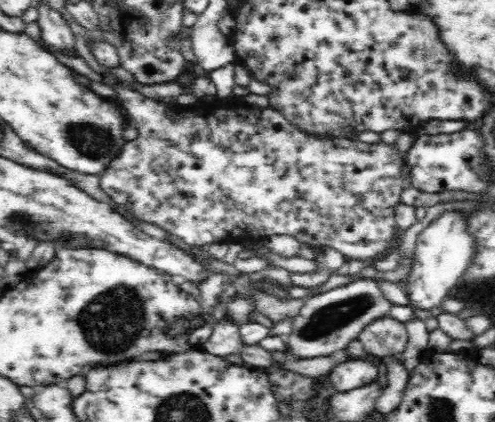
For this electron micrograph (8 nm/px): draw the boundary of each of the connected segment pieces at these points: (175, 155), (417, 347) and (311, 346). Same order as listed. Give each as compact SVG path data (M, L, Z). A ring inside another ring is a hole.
M104 74L104 75L102 75L102 76L103 76L103 77L104 77L104 80L106 80L106 84L108 84L108 86L110 86L110 88L112 88L112 90L114 90L114 92L116 92L116 94L117 94L117 96L118 96L118 98L117 98L117 100L118 100L118 101L119 101L119 104L120 104L120 106L121 106L121 107L122 107L122 108L123 108L123 109L124 109L124 110L125 110L125 113L126 113L126 116L128 116L128 118L130 118L130 120L132 120L132 121L133 121L133 122L134 122L134 124L135 124L135 125L136 125L136 128L137 128L137 131L138 131L138 137L137 137L137 138L136 138L136 139L135 139L135 140L132 140L132 141L128 141L128 142L127 142L127 143L126 143L126 144L125 144L125 145L124 145L124 146L123 146L123 147L122 147L122 150L121 150L121 151L120 151L120 154L119 154L119 155L118 155L118 156L117 156L117 157L116 157L116 158L114 158L114 160L113 160L113 162L112 162L112 163L110 163L110 166L109 166L109 167L108 167L108 168L107 168L107 169L106 169L106 170L105 170L105 171L104 171L104 172L103 172L103 173L102 173L102 174L100 174L100 176L99 176L99 185L100 185L100 186L101 186L101 189L102 189L102 190L103 190L103 191L104 191L104 192L105 192L105 193L106 193L106 194L108 194L108 196L109 196L109 197L110 197L110 198L111 198L111 199L112 199L112 200L113 200L113 201L114 201L114 202L117 202L117 203L118 203L118 204L124 204L124 206L128 206L128 207L129 207L129 210L130 210L130 211L131 211L131 212L135 212L135 216L137 216L137 218L141 218L141 220L145 220L145 221L146 221L146 222L150 222L150 223L152 223L152 224L156 224L156 225L158 225L158 226L160 226L160 227L162 227L162 228L164 228L164 230L167 230L167 232L171 232L171 233L172 233L172 234L176 234L176 235L178 235L178 236L179 236L179 237L180 237L180 238L181 238L181 239L182 239L182 240L184 240L184 242L185 242L185 243L186 243L186 244L189 244L189 245L190 245L190 246L204 246L204 245L207 245L207 244L214 244L214 243L227 243L227 244L228 244L228 243L230 243L230 242L243 242L243 243L245 243L245 246L247 246L247 244L250 244L250 242L252 242L252 241L256 241L256 240L260 240L260 241L263 241L263 240L264 240L264 239L266 239L266 238L268 238L268 236L270 236L270 235L275 235L275 234L280 234L280 235L290 235L290 236L292 236L292 237L294 237L294 239L296 239L296 240L298 240L298 242L300 242L300 244L302 244L302 243L306 243L306 244L309 244L309 245L310 245L310 246L311 246L311 247L315 247L315 248L317 248L317 250L320 250L320 251L322 251L322 250L324 250L324 248L326 248L326 246L330 246L330 248L334 248L334 250L338 250L338 252L340 252L340 253L342 253L342 254L343 254L343 256L344 256L344 257L348 257L348 258L352 258L352 259L354 259L354 260L361 260L361 261L363 261L363 260L368 260L368 258L376 258L376 256L380 256L380 254L384 254L384 252L386 252L386 250L390 250L390 246L396 246L396 244L394 244L394 238L396 238L396 227L397 227L397 224L396 224L396 207L397 207L397 206L398 206L398 205L399 205L399 204L400 204L400 203L401 203L401 201L400 201L400 194L402 194L402 190L404 190L404 188L407 188L407 187L410 187L410 186L411 186L411 184L410 184L410 182L409 182L409 181L408 181L408 179L406 179L406 178L404 178L404 176L402 176L402 170L404 170L404 158L402 158L402 154L400 154L400 152L399 152L399 151L398 151L398 150L397 150L397 149L396 149L396 146L392 146L392 144L386 144L386 142L384 142L384 141L382 141L382 142L380 142L380 143L379 143L379 144L370 144L370 143L368 143L368 142L362 142L362 141L360 141L360 140L358 140L358 139L354 139L354 138L346 138L346 137L342 137L342 136L332 136L332 135L331 135L331 134L329 134L329 133L327 133L327 134L321 134L321 133L315 133L315 134L310 134L310 133L309 133L309 132L308 132L308 131L307 131L307 130L302 130L302 129L301 129L301 128L298 128L298 127L297 127L297 126L294 126L294 125L293 125L293 124L292 124L292 123L291 123L291 122L290 122L290 121L289 121L289 120L288 120L288 119L287 119L287 118L286 118L286 117L285 117L285 116L284 116L284 115L283 115L283 114L282 114L282 113L281 113L281 112L280 112L280 111L279 111L279 110L276 110L276 109L272 109L272 108L271 108L271 107L268 107L268 108L253 108L253 107L251 107L251 106L250 106L250 104L246 104L246 100L244 100L244 99L235 99L235 98L232 98L232 100L230 100L230 104L227 104L227 103L225 103L225 102L224 102L224 101L220 101L220 100L218 100L218 99L217 99L217 100L214 100L214 101L213 101L213 102L210 102L210 103L208 103L208 104L203 104L203 103L198 103L198 102L197 102L197 103L195 103L195 104L190 104L190 108L186 108L186 106L182 106L182 108L181 108L181 107L179 107L179 105L178 105L178 104L177 104L177 103L174 103L174 104L172 104L172 106L171 106L171 105L169 105L169 104L164 104L164 103L158 103L158 102L154 102L154 100L152 100L152 99L150 99L150 98L147 98L147 97L146 97L146 96L144 96L144 94L140 94L140 92L137 92L137 91L136 91L136 90L132 90L132 88L128 88L128 86L126 86L126 84L122 84L122 81L118 81L118 78L116 78L116 76L112 76L112 74ZM282 158L292 158L292 160L294 160L294 162L298 162L298 166L296 166L296 168L288 168L288 166L286 166L286 162L282 162Z
M417 317L403 323L407 330L407 344L402 354L401 362L404 363L408 374L414 374L414 368L418 366L421 354L427 351L429 343L428 328L423 320Z
M370 277L312 295L305 299L304 306L293 320L293 332L286 337L289 346L286 350L300 358L328 357L335 351L343 351L351 341L359 339L364 325L388 316L392 306L392 302L384 298L380 282Z

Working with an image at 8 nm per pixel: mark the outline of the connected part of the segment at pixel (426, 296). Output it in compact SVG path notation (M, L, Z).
M452 209L442 213L417 236L413 252L414 264L406 284L407 297L412 309L429 311L434 306L440 307L450 296L450 290L458 284L462 272L466 270L474 246L471 244L470 235L466 234L466 227L463 226L462 215L459 212Z

